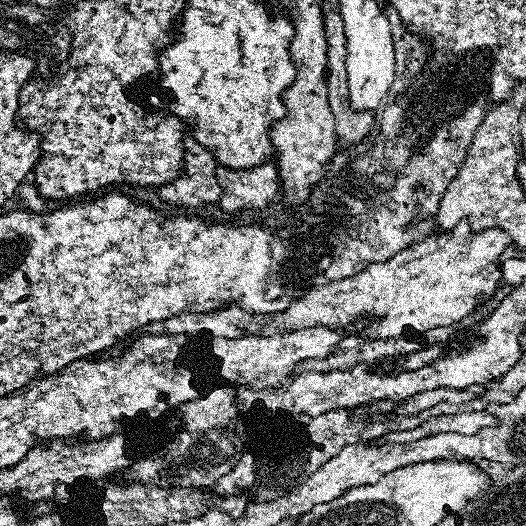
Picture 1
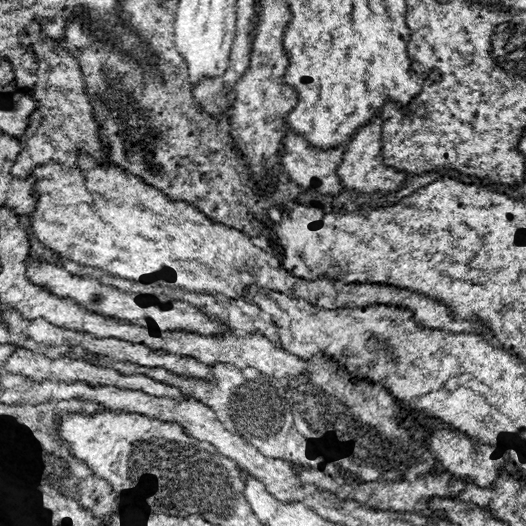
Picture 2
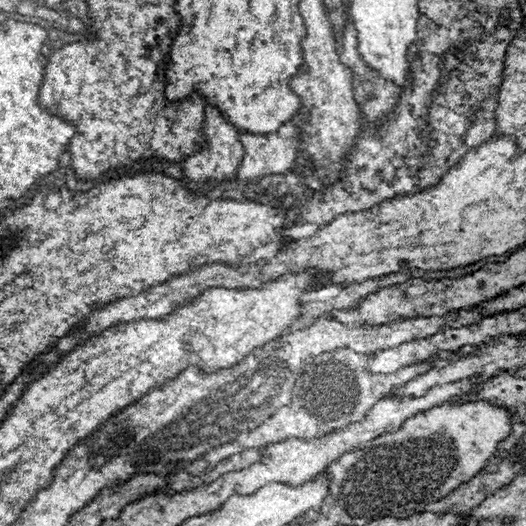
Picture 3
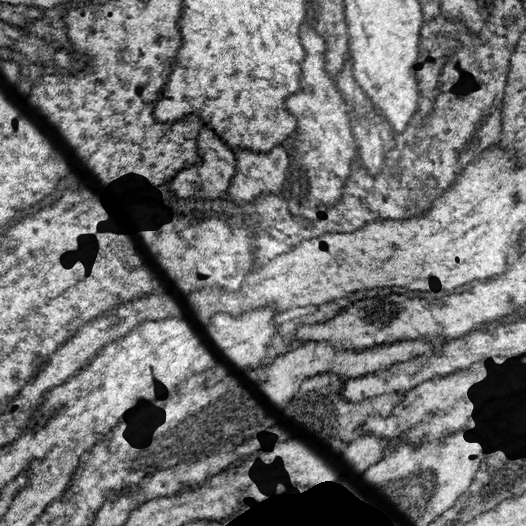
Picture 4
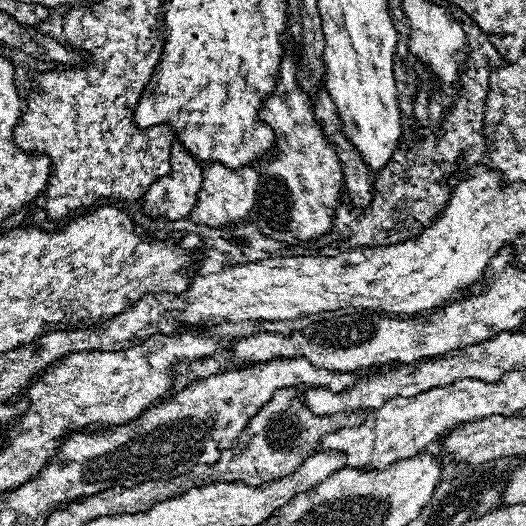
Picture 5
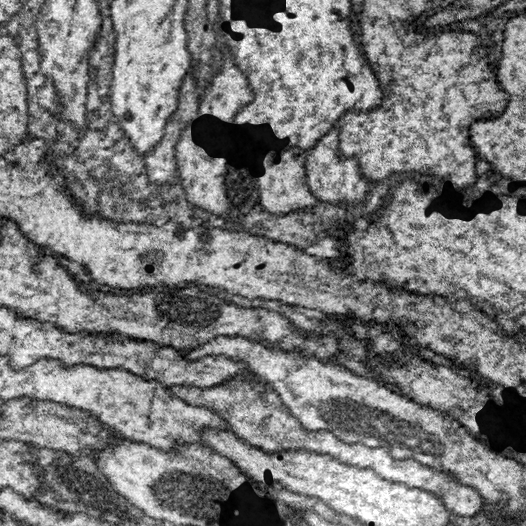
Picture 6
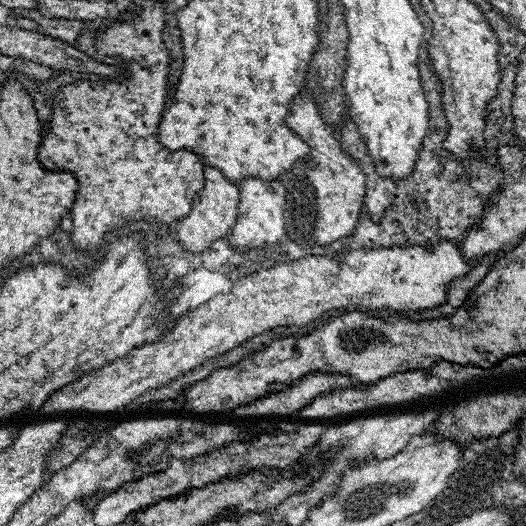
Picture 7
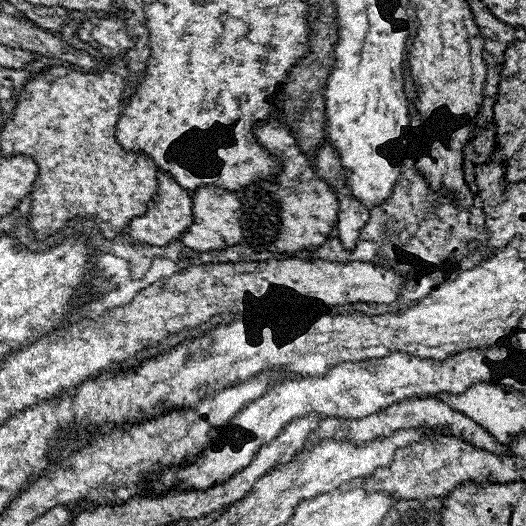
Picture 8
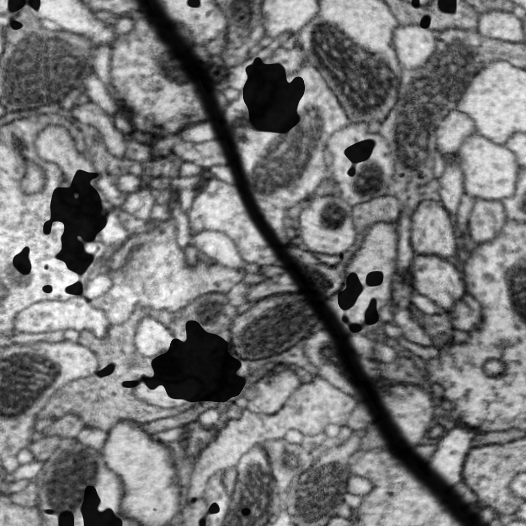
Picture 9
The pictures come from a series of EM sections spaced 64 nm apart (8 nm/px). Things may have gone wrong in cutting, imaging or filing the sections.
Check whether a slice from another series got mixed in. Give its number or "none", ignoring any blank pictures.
9

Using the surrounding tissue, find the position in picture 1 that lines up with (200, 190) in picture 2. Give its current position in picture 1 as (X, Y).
(360, 248)

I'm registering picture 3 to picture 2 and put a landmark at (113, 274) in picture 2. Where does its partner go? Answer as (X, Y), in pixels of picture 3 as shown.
(469, 261)

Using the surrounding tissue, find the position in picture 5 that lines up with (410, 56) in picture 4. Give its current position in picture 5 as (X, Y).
(383, 80)

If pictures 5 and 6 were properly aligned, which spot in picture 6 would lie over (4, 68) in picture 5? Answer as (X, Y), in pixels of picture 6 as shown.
(510, 25)

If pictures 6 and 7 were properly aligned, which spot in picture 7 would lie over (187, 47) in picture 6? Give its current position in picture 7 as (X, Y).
(346, 65)

